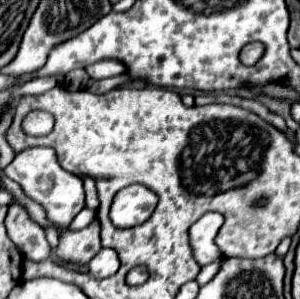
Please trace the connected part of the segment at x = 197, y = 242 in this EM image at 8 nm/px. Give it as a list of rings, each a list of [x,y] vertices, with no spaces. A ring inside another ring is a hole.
[[[208,212],[190,228],[192,254],[194,254],[194,258],[196,258],[196,262],[200,266],[206,266],[206,264],[222,260],[222,252],[216,246],[214,238],[216,238],[217,231],[219,231],[223,222],[224,218],[221,214]]]

